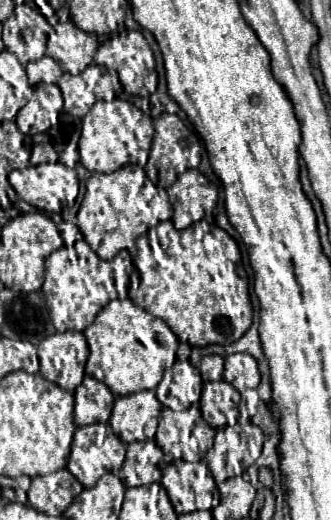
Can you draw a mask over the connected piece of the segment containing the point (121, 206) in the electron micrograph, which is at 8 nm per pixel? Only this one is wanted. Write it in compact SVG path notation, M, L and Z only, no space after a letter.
M127 165L121 167L113 173L93 173L87 181L87 191L83 197L81 207L77 213L77 227L81 229L85 241L89 243L89 247L101 257L111 261L121 249L131 249L137 241L139 235L146 235L149 229L156 227L161 221L171 219L173 208L169 201L168 194L165 189L153 185L143 167L135 167L135 165Z

